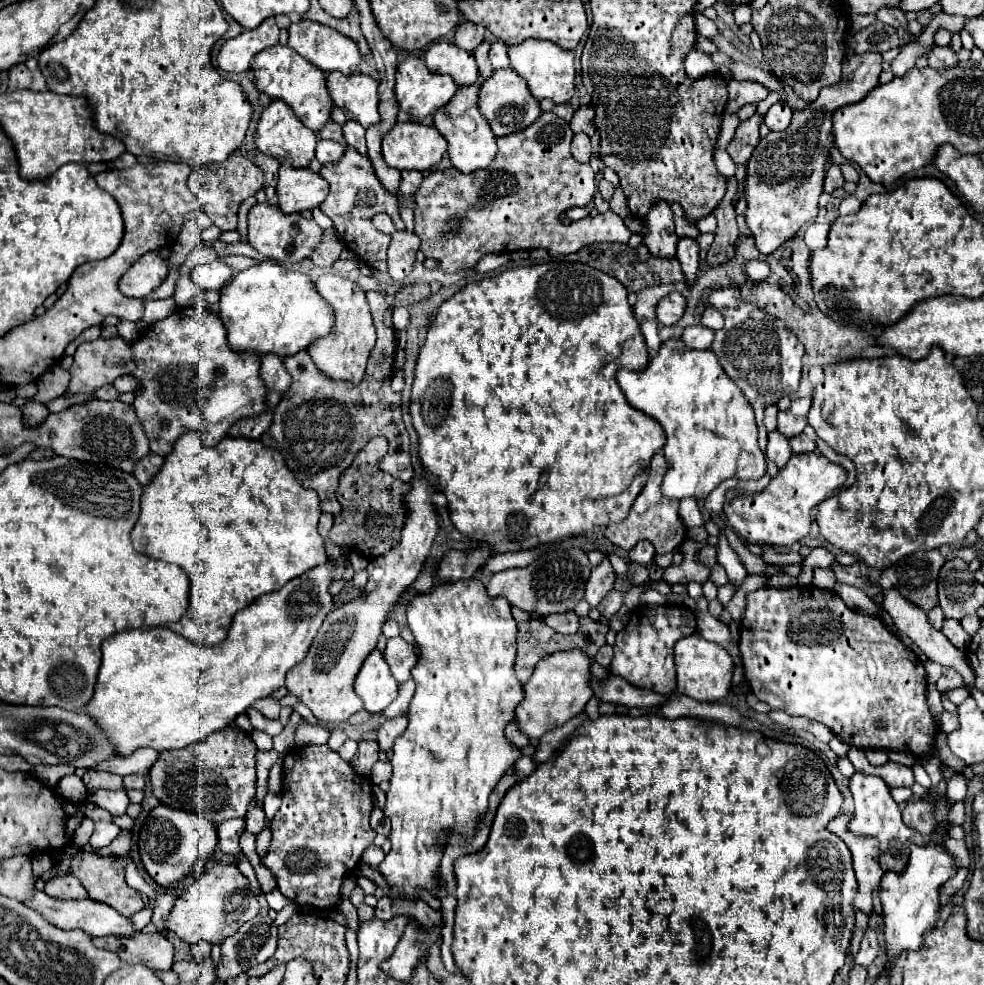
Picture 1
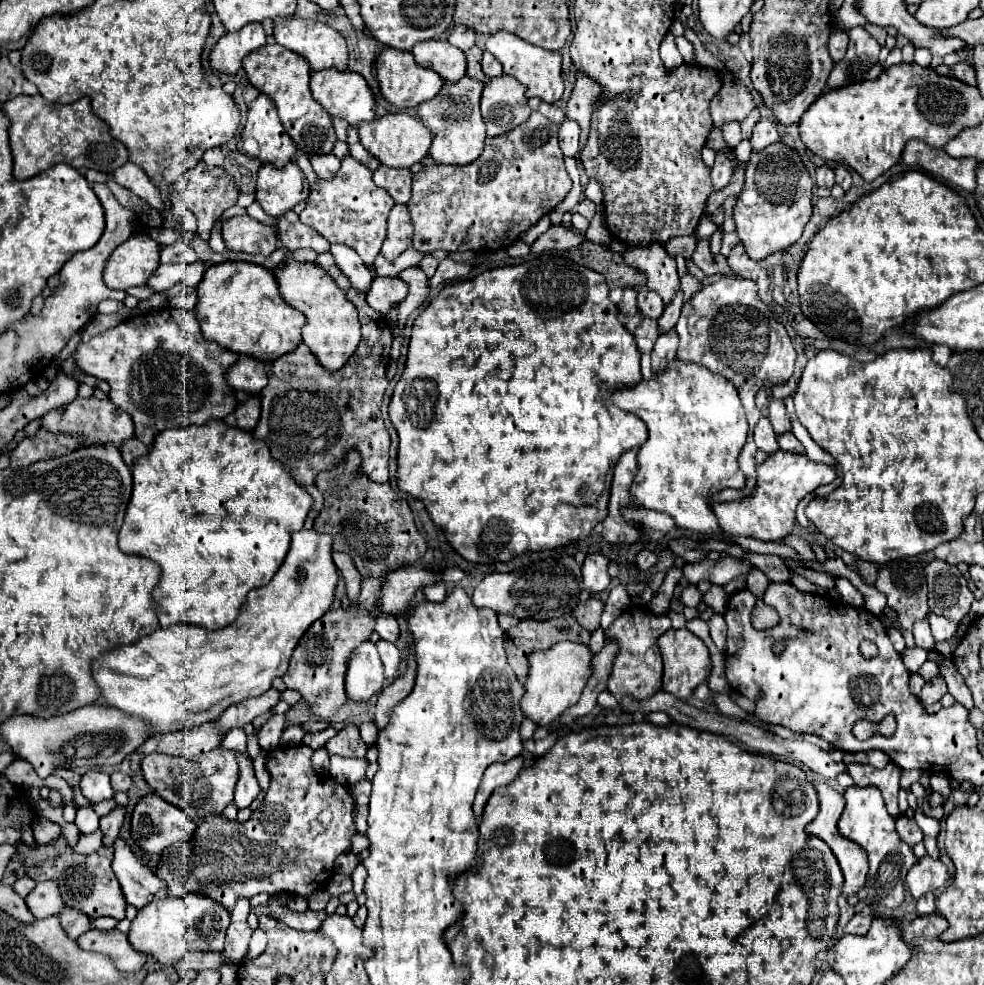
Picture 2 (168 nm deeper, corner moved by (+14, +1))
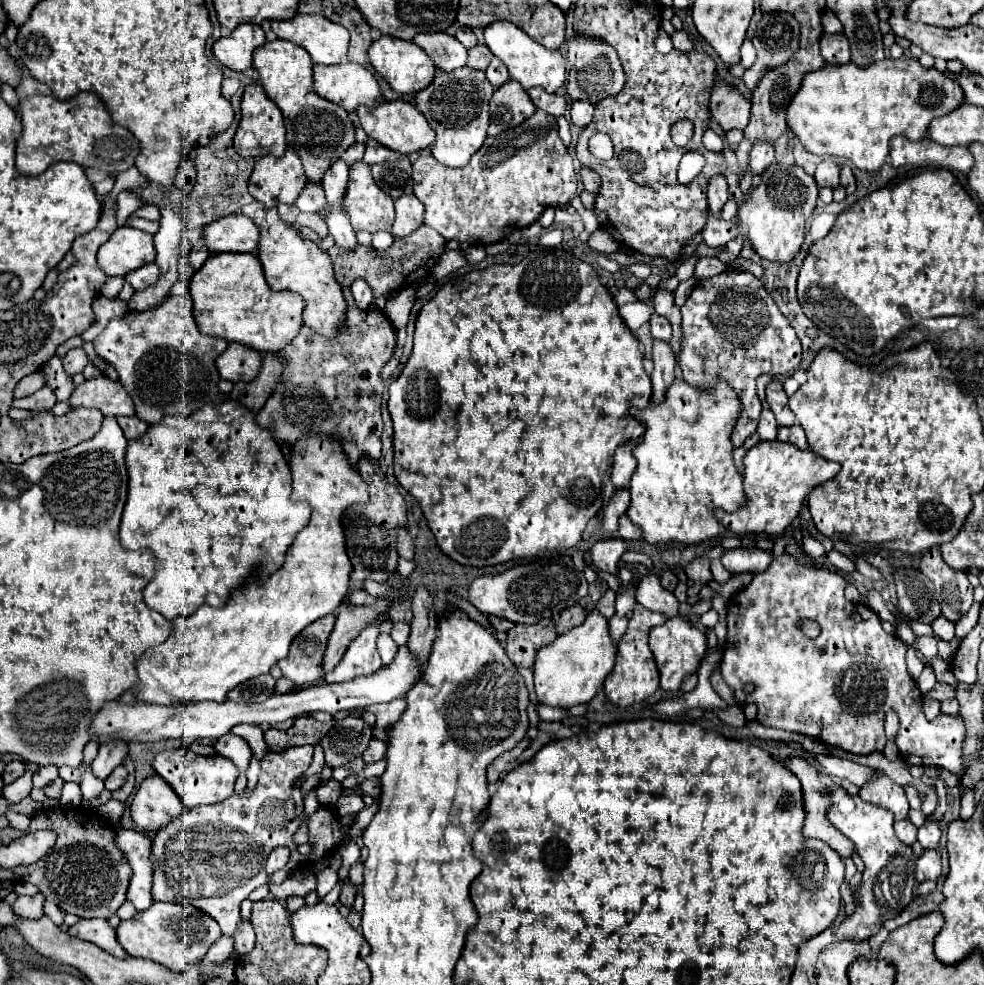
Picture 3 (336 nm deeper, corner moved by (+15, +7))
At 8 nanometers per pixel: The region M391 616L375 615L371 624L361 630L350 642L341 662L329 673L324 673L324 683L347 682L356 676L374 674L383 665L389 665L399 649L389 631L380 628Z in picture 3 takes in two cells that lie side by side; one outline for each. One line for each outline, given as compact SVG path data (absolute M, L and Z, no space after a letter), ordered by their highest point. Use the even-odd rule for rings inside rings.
M375 615L371 624L361 630L359 636L350 642L341 662L329 673L324 673L324 683L337 684L347 682L356 676L369 676L382 668L383 662L376 648L376 641L384 622L390 620L391 616Z
M382 631L376 641L376 648L381 656L383 665L389 665L399 649L399 645L393 641L389 631Z

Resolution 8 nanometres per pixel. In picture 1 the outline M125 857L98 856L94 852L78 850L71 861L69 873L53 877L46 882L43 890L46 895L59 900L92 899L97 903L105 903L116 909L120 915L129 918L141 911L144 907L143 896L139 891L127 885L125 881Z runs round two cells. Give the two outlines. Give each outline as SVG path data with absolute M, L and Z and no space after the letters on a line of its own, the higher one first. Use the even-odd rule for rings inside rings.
M79 849L78 853L72 858L69 873L76 876L82 883L89 899L97 903L105 903L109 907L116 909L120 915L129 918L143 909L144 900L139 891L127 885L125 881L126 864L125 857L114 857L114 855L98 856L94 852L89 853Z
M70 873L53 877L53 879L46 882L43 891L46 895L49 895L49 897L64 901L88 898L88 894L84 890L82 883L80 883L76 876L71 875Z

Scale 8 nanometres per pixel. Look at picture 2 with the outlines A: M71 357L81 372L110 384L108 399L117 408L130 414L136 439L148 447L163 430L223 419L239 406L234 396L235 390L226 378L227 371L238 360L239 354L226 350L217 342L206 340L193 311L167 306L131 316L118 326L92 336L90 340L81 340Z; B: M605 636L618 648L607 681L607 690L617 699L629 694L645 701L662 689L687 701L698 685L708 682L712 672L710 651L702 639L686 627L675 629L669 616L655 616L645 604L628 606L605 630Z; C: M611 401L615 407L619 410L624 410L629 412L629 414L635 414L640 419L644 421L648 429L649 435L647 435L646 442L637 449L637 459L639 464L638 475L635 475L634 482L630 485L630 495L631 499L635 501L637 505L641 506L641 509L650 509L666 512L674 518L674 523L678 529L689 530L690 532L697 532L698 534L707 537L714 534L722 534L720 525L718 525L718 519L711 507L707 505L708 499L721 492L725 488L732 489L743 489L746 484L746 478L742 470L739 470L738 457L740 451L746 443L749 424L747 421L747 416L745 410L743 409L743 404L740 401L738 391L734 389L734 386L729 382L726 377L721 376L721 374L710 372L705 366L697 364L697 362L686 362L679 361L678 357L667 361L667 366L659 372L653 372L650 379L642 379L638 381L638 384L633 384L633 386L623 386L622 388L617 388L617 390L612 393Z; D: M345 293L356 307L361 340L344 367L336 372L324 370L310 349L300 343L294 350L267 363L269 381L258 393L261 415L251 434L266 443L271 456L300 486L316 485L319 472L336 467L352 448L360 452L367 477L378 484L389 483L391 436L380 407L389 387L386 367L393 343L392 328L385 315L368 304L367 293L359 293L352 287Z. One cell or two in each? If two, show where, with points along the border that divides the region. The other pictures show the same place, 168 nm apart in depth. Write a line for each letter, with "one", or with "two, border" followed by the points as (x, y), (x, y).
A: one
B: two, border (671, 627), (656, 640), (662, 661), (662, 688)
C: one
D: one

